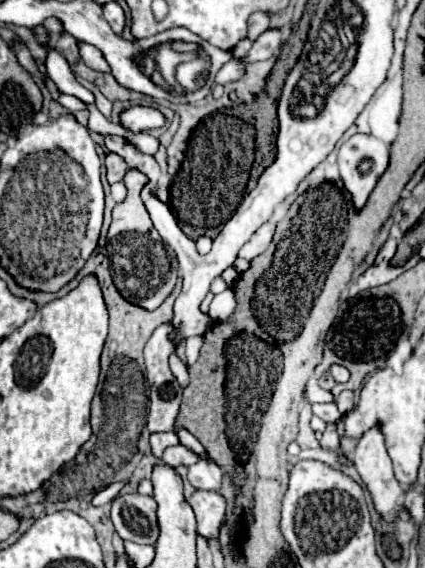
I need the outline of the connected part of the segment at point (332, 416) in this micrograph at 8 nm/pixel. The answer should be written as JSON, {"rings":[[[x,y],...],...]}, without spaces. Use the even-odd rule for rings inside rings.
{"rings":[[[335,403],[314,404],[312,405],[312,410],[314,415],[318,416],[326,423],[339,423],[342,418]]]}

